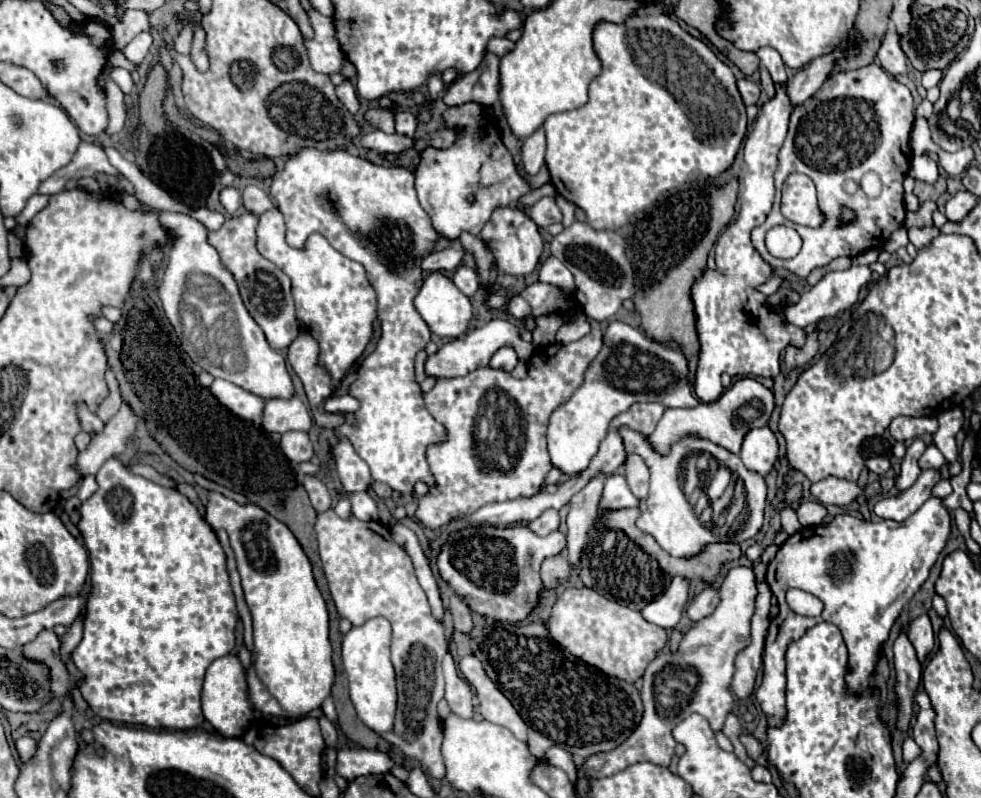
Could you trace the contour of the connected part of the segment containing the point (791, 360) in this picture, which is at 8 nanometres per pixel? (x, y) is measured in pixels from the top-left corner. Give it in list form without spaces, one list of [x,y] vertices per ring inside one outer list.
[[[818,329],[806,333],[806,341],[804,345],[796,347],[796,345],[788,345],[786,347],[786,367],[788,371],[796,365],[806,365],[814,359],[816,351],[820,349],[820,343],[818,343]]]

